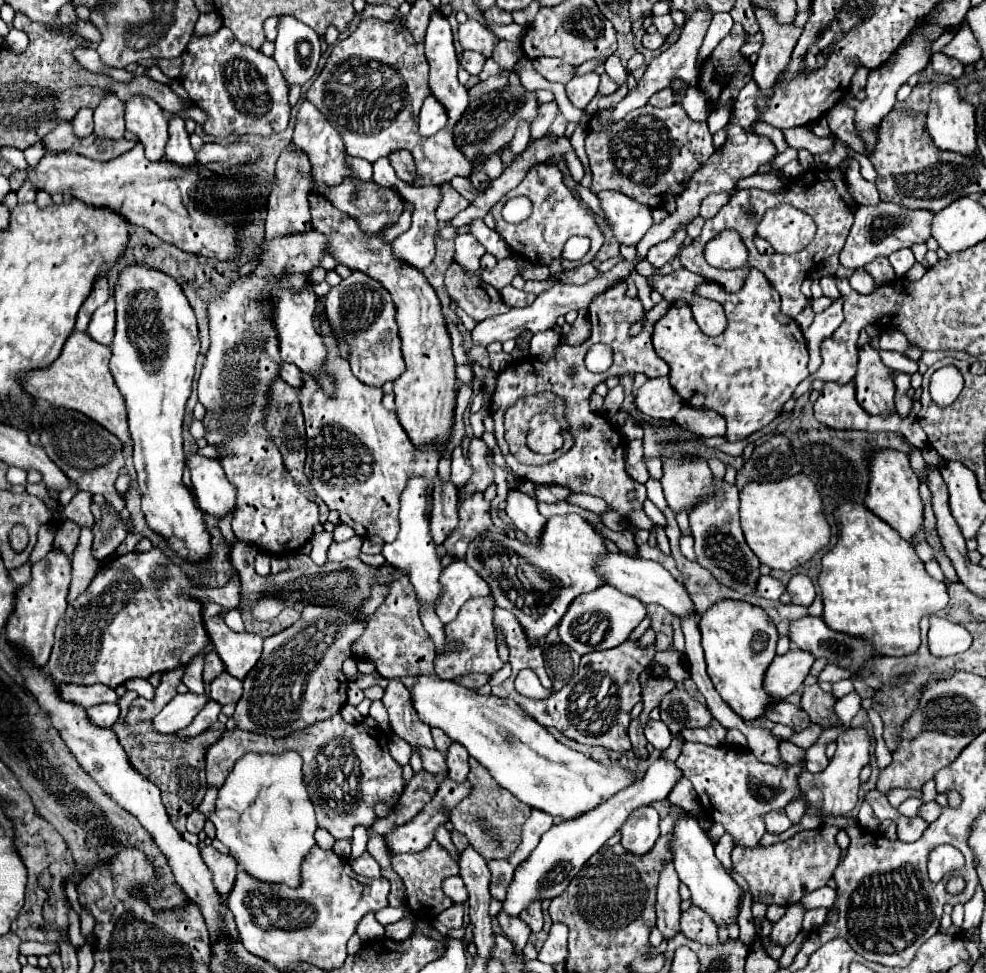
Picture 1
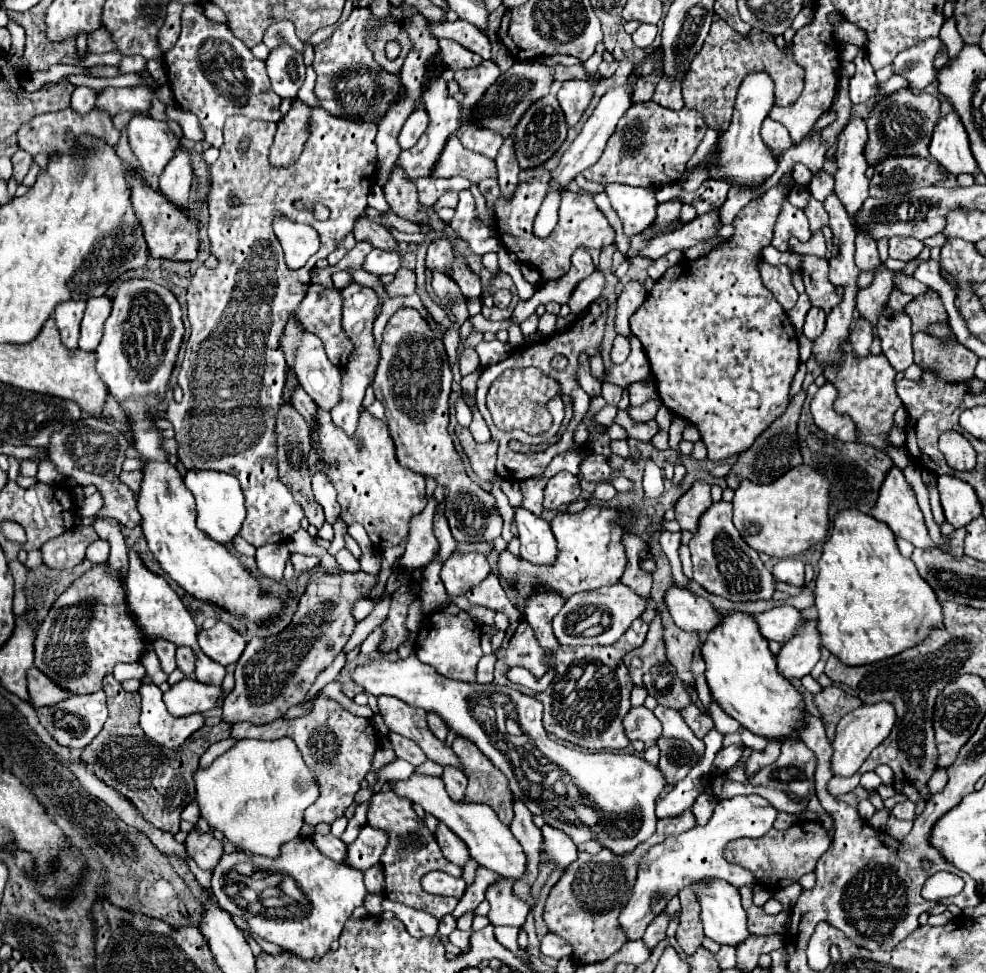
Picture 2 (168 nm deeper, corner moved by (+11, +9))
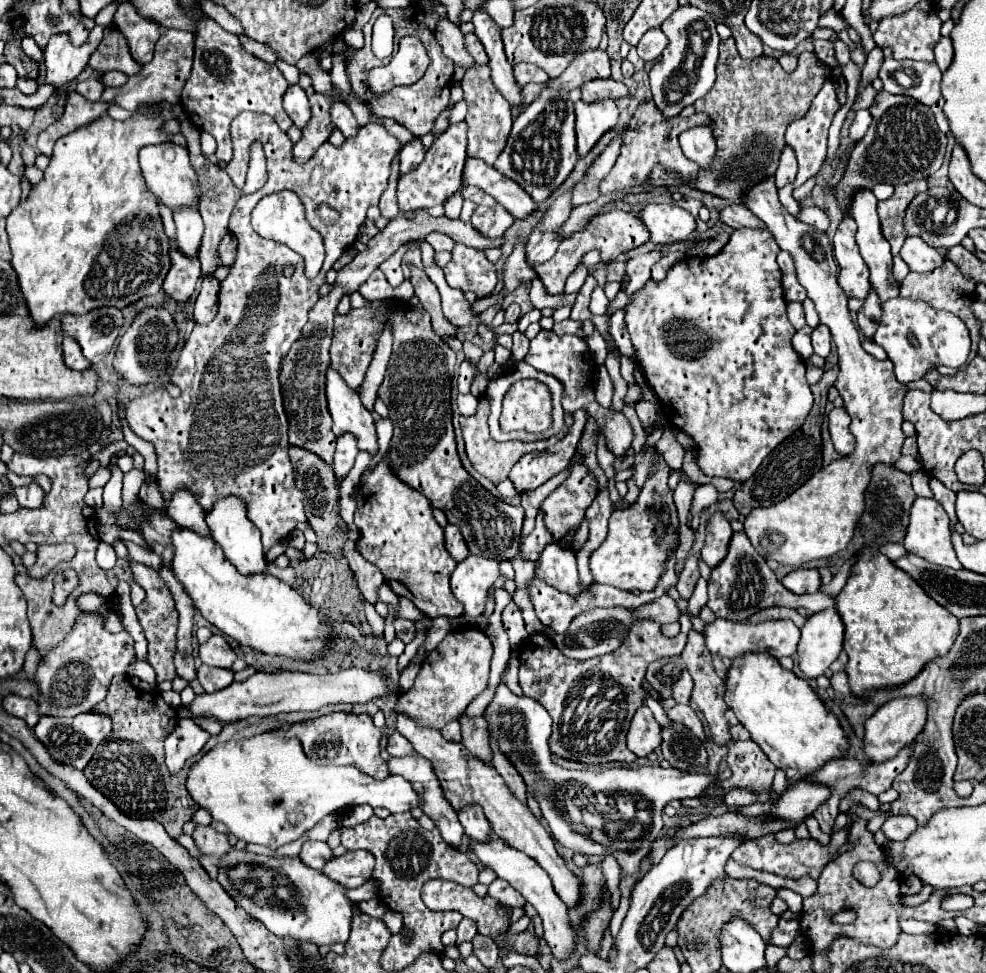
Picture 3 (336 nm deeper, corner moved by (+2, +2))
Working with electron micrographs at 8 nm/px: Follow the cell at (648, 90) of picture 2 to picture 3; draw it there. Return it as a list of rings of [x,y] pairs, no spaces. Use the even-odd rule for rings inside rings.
[[[591,80],[581,86],[583,100],[585,102],[599,102],[599,100],[617,100],[621,96],[627,96],[627,88],[623,82],[615,80]]]

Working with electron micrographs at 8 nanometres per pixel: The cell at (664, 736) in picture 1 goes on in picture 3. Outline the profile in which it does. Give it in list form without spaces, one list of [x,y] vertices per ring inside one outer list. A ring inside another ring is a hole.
[[[647,706],[639,708],[639,712],[635,712],[635,716],[633,716],[629,732],[627,732],[627,748],[639,758],[651,754],[655,748],[661,746],[659,728],[661,726],[651,716],[651,710]]]

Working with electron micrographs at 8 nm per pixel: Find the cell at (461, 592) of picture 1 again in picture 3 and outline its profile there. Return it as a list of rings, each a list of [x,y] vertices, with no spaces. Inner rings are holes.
[[[467,556],[457,564],[451,576],[451,588],[455,598],[465,606],[463,618],[467,622],[475,620],[485,612],[485,602],[489,588],[493,588],[499,578],[499,562],[483,558],[483,556]]]

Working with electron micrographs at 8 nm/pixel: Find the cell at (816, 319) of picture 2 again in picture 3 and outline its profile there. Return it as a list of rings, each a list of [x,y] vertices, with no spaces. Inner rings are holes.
[[[823,324],[813,330],[813,350],[823,358],[827,358],[831,352],[831,332]]]

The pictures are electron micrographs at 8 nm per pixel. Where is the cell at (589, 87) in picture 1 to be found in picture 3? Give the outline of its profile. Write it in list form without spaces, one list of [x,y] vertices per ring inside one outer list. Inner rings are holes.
[[[583,100],[575,102],[577,114],[577,152],[579,158],[587,156],[587,152],[601,140],[601,136],[617,126],[619,110],[613,100],[585,104]]]

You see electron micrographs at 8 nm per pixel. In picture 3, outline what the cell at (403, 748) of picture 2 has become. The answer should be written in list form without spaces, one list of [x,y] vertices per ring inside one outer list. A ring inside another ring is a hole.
[[[397,730],[389,736],[389,744],[387,744],[387,752],[389,756],[407,756],[413,752],[411,742],[405,740],[405,736],[401,736]]]

